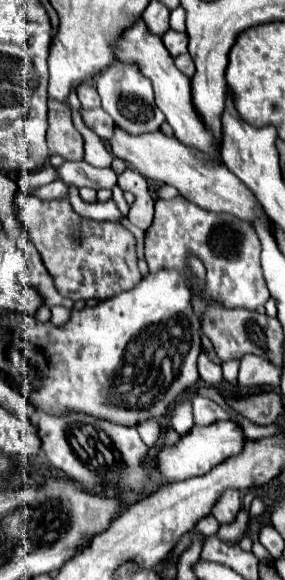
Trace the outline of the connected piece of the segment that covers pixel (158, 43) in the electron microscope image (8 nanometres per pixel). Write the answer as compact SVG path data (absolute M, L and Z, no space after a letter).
M138 17L128 29L124 29L124 35L118 37L118 41L114 43L114 57L120 61L120 63L126 63L126 65L136 65L144 77L148 77L154 85L154 97L156 97L156 105L158 109L166 115L166 121L170 123L170 127L174 129L174 135L184 143L184 145L190 145L190 147L196 147L200 151L206 151L210 155L218 155L218 145L212 137L212 133L202 125L194 105L192 105L192 91L190 91L190 79L180 73L174 65L174 59L172 55L168 53L168 49L164 47L162 39L154 33L148 33L148 27L144 25L144 19Z

